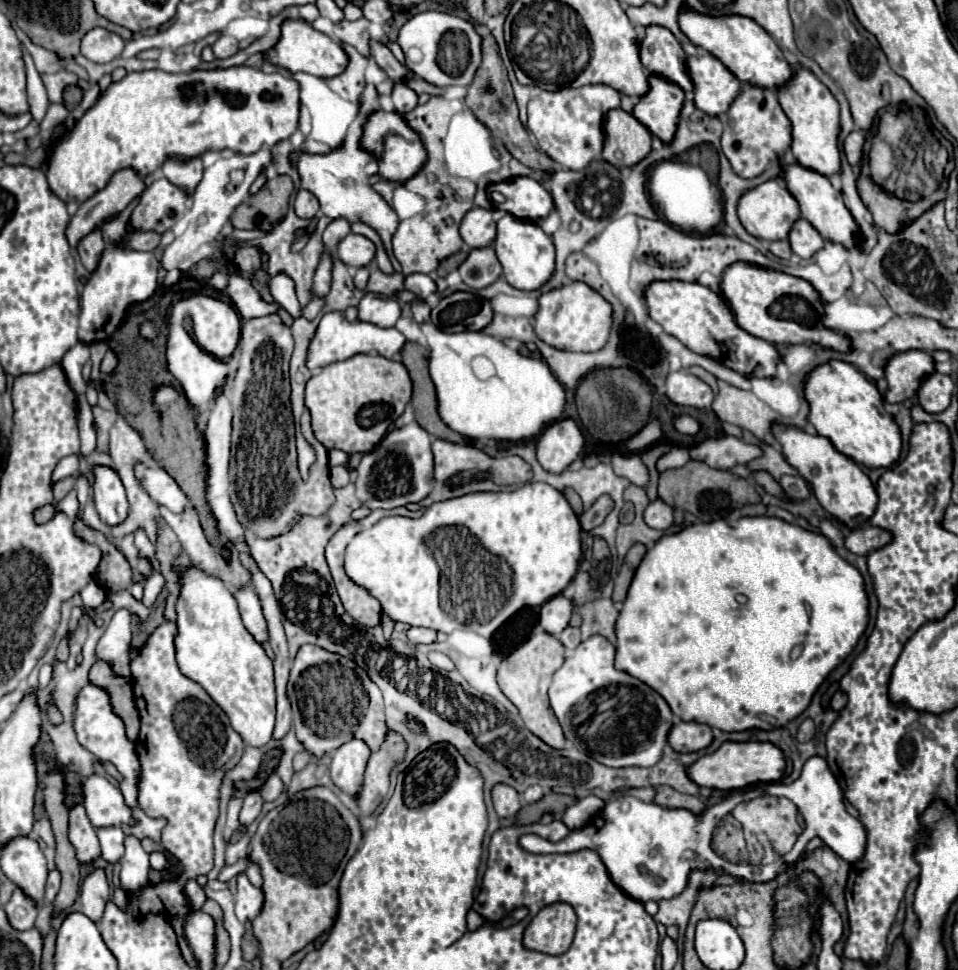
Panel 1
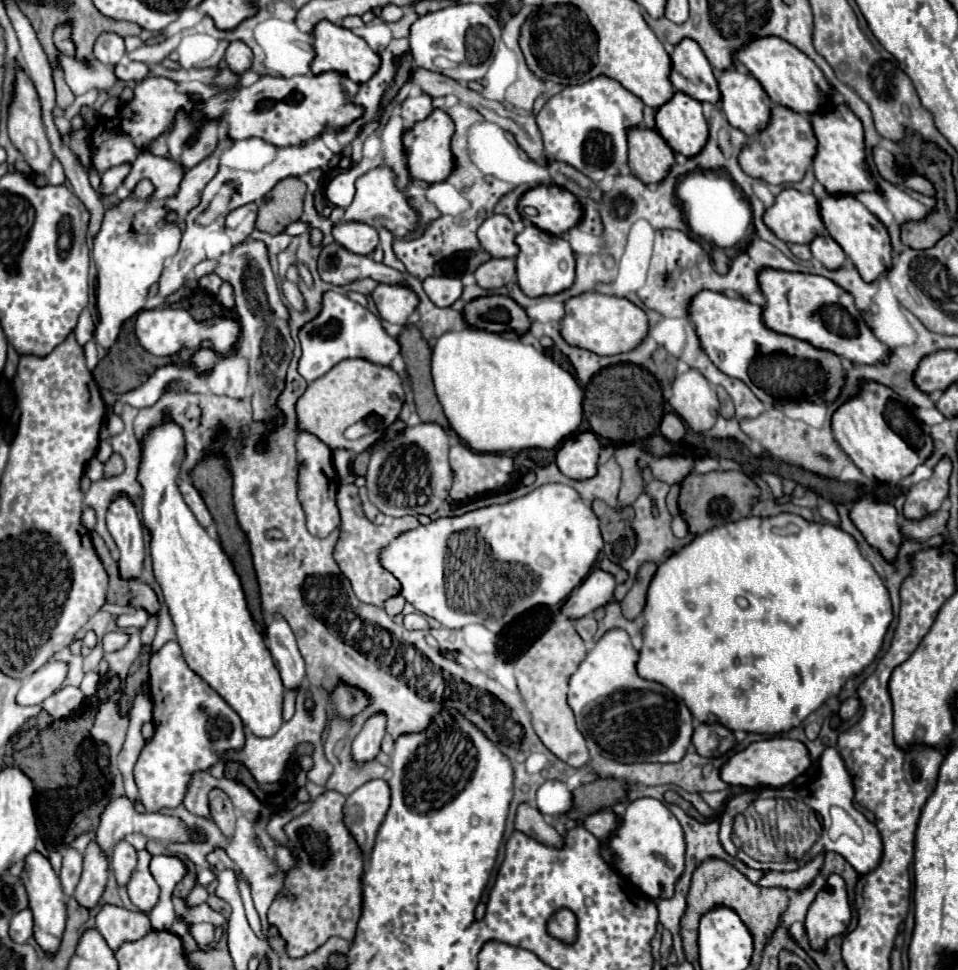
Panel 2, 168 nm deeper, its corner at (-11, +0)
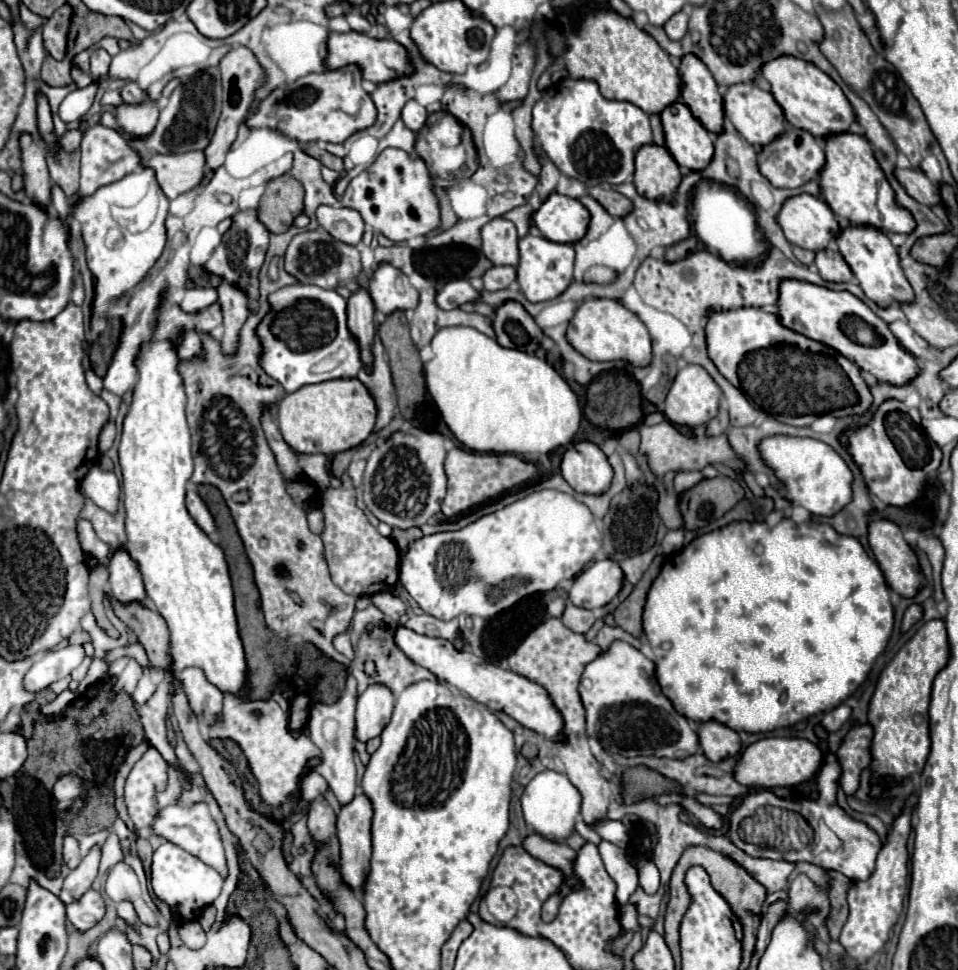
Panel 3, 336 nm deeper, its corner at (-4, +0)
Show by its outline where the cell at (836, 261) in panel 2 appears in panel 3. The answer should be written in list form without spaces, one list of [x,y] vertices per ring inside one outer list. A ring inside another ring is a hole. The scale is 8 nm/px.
[[[834,247],[816,251],[814,263],[816,263],[824,281],[850,281],[854,277],[848,263]]]

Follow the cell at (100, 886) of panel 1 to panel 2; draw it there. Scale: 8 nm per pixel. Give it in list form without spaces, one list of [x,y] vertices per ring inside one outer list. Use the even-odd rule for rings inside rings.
[[[105,905],[97,915],[97,931],[107,941],[111,951],[117,951],[123,943],[139,941],[151,931],[147,915],[137,915],[123,907]]]

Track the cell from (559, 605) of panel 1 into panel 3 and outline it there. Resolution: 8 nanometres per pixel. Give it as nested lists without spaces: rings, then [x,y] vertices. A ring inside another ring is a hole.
[[[604,559],[586,567],[570,589],[570,601],[582,609],[604,607],[622,587],[624,573],[616,561]]]

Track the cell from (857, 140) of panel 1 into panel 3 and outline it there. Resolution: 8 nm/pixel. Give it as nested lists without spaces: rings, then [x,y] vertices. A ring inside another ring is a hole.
[[[894,169],[896,179],[906,189],[906,193],[916,199],[922,205],[936,205],[940,203],[940,191],[936,183],[930,183],[930,179],[920,169]]]

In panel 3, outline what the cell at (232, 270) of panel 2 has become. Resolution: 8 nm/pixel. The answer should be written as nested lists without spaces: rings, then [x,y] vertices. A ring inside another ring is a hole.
[[[244,211],[244,213],[234,213],[234,223],[232,227],[224,233],[222,243],[218,245],[218,249],[214,251],[214,255],[202,265],[208,273],[220,277],[222,281],[242,289],[248,295],[248,309],[250,313],[258,311],[258,299],[260,299],[260,291],[258,291],[258,275],[264,263],[264,255],[268,249],[268,229],[258,221],[256,211]]]

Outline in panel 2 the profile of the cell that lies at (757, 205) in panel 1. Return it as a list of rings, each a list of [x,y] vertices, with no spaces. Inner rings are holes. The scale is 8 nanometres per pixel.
[[[797,189],[781,191],[775,205],[767,209],[763,221],[785,243],[809,245],[817,235],[825,233],[817,197]]]

